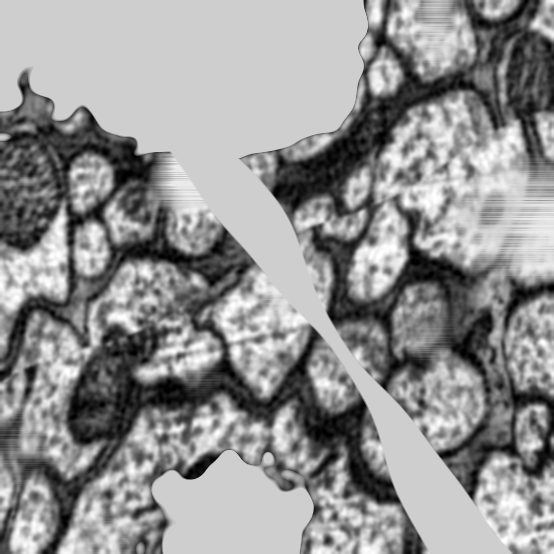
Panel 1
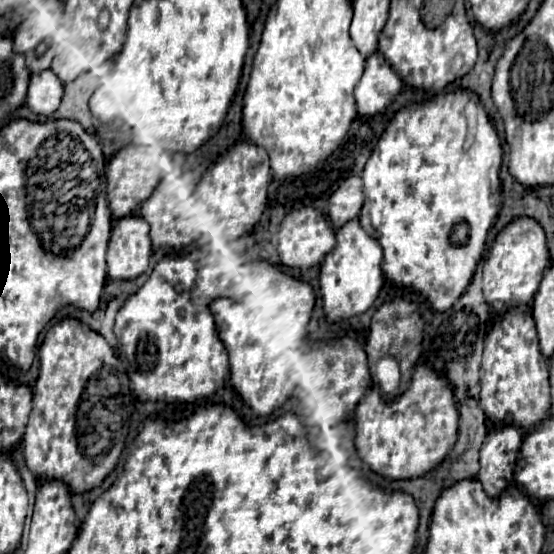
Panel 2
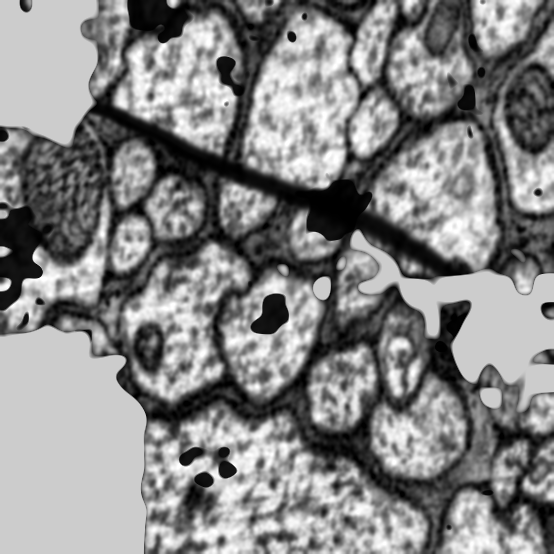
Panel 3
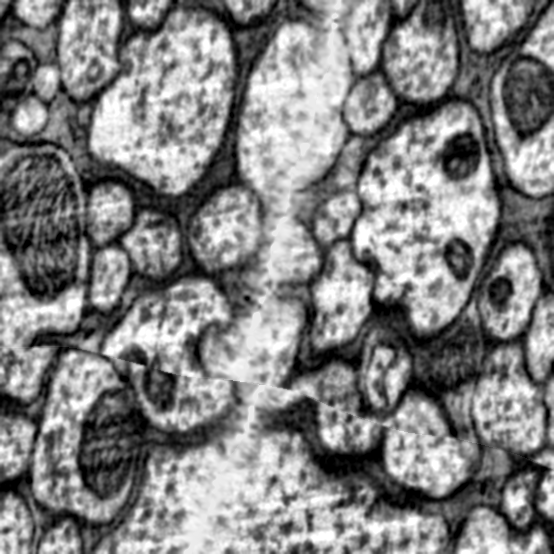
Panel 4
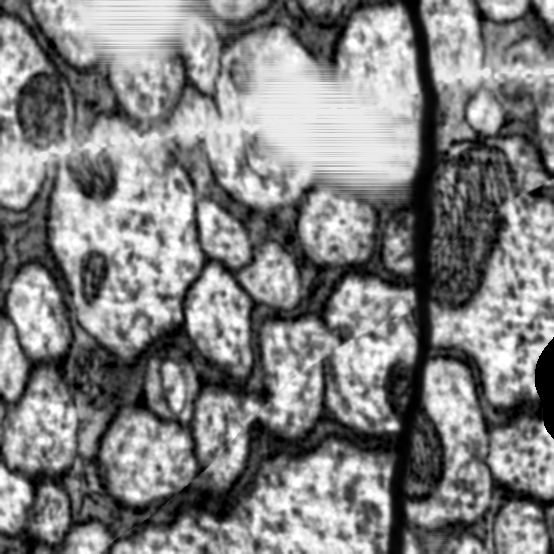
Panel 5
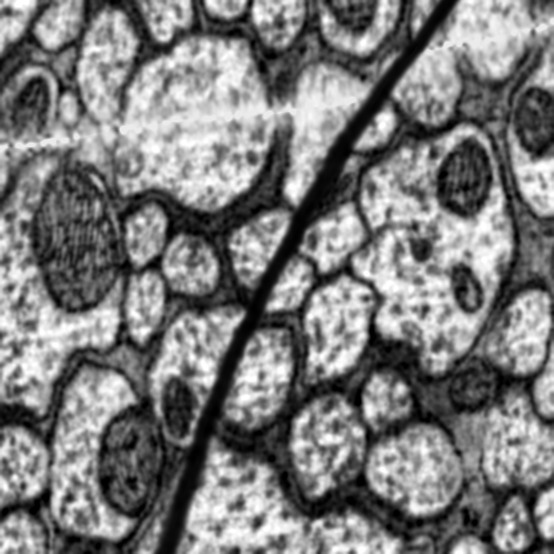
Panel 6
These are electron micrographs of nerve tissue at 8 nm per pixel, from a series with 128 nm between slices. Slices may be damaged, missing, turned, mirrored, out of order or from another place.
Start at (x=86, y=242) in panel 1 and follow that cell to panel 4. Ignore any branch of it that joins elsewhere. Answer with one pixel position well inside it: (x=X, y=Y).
(x=111, y=268)

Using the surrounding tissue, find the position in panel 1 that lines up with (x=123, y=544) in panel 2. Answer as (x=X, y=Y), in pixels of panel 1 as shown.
(x=114, y=545)

